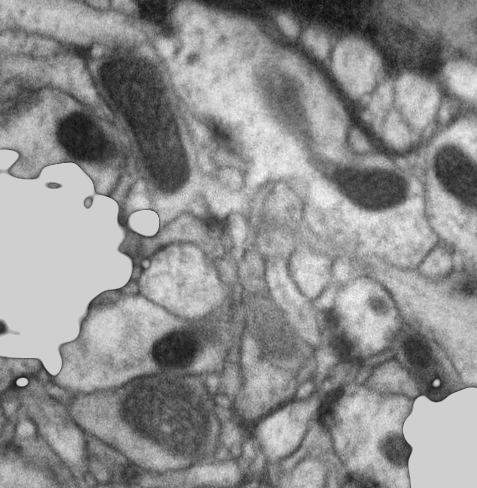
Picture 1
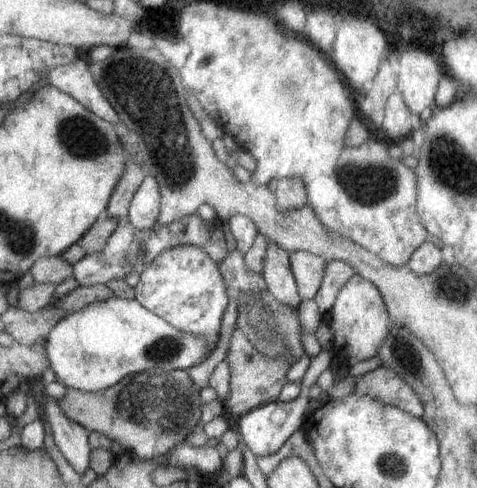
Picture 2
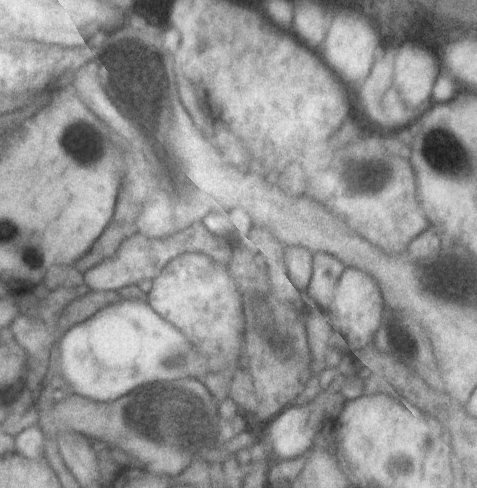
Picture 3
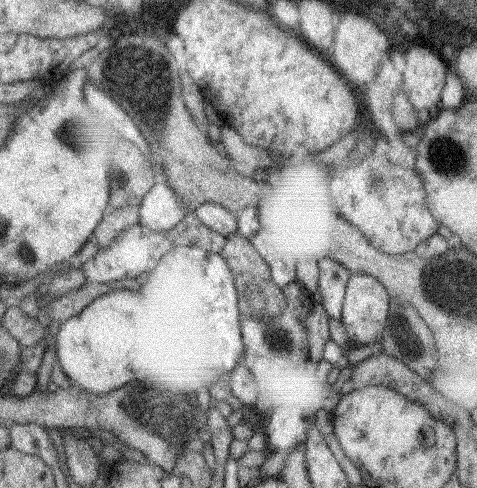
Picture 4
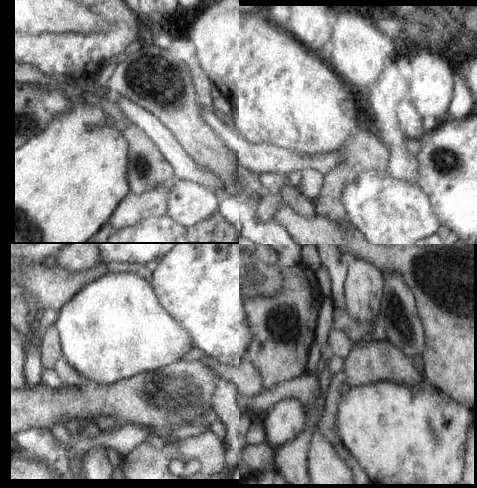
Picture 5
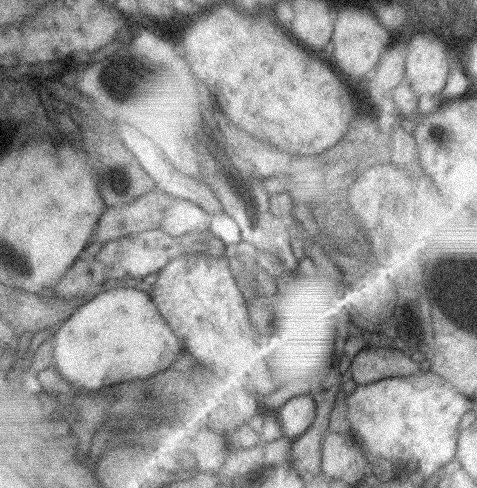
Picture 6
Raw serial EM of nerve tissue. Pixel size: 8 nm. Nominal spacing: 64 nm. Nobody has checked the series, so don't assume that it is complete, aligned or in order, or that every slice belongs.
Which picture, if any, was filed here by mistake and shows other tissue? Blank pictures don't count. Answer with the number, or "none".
none

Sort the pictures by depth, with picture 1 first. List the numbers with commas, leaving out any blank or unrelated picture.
1, 2, 3, 4, 5, 6

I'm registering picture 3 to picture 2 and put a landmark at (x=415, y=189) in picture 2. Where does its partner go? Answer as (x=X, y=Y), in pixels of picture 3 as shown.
(x=412, y=178)

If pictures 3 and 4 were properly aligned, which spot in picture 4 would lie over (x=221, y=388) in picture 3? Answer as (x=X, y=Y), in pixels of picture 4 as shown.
(x=215, y=381)

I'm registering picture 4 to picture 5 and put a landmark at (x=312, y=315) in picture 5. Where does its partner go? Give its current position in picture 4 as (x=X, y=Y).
(x=310, y=329)

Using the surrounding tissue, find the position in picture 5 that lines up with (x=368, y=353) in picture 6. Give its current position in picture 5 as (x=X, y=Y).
(x=361, y=347)

